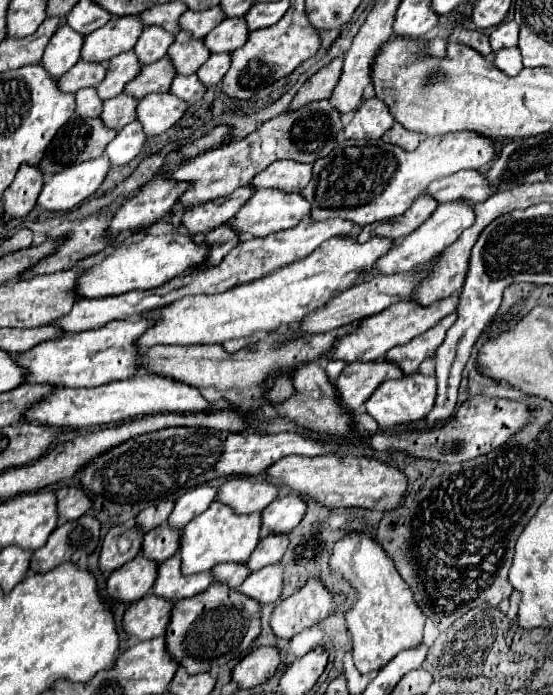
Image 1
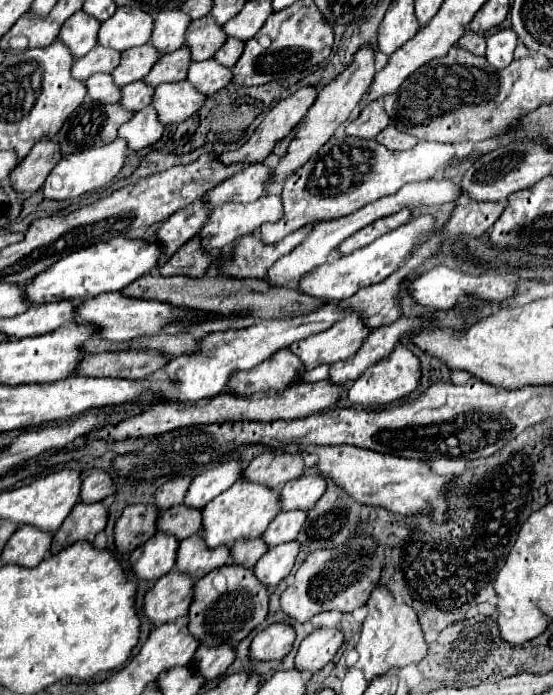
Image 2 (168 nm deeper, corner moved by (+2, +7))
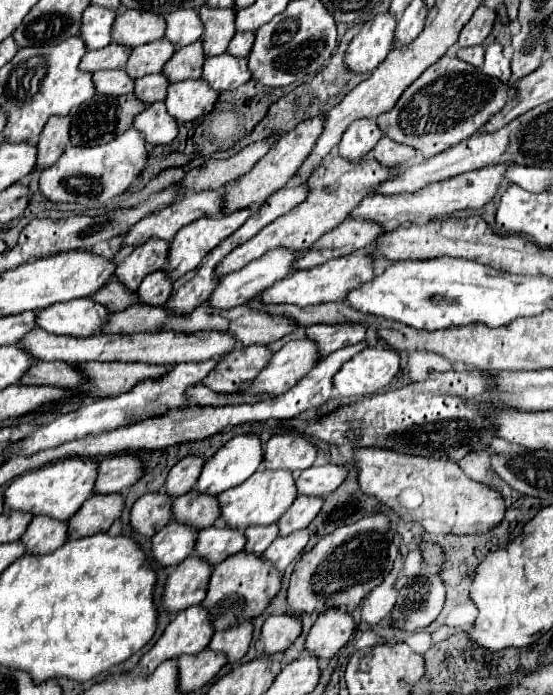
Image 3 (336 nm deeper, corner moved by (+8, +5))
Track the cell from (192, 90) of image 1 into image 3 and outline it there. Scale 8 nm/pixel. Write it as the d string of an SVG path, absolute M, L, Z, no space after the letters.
M222 53L218 57L208 57L204 63L202 79L210 83L216 91L236 89L250 81L250 69L248 69L248 57L232 57L228 53Z

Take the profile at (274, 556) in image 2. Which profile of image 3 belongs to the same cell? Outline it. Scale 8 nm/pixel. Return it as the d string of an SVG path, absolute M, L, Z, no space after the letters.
M300 529L294 531L292 535L286 537L278 537L268 549L266 549L266 559L272 561L276 565L276 569L280 573L284 573L284 569L302 553L302 549L306 547L310 539L310 531L308 529Z

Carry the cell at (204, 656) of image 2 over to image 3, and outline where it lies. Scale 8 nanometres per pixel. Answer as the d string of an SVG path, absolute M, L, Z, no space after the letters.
M242 623L242 627L232 627L230 631L216 631L212 641L210 641L210 649L214 651L222 651L228 655L228 661L238 661L246 655L250 641L252 641L252 631L254 625L250 623Z

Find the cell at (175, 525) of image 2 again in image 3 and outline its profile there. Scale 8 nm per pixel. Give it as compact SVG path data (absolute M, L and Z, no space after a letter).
M192 489L174 501L174 519L196 529L210 527L218 519L218 499Z

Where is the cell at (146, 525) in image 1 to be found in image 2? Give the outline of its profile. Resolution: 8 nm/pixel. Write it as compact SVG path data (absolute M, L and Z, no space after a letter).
M178 477L178 479L172 479L172 481L164 483L164 485L156 491L154 503L158 505L160 511L162 511L162 509L166 511L166 509L170 509L172 505L182 503L182 499L184 499L184 495L186 495L186 491L188 491L188 485L190 485L190 479L186 479L186 477Z

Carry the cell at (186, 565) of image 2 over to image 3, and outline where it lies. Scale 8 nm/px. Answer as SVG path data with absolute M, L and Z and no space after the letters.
M212 525L200 531L194 551L210 565L218 565L226 557L242 551L244 545L246 535L242 531L230 531L230 527L224 525Z

